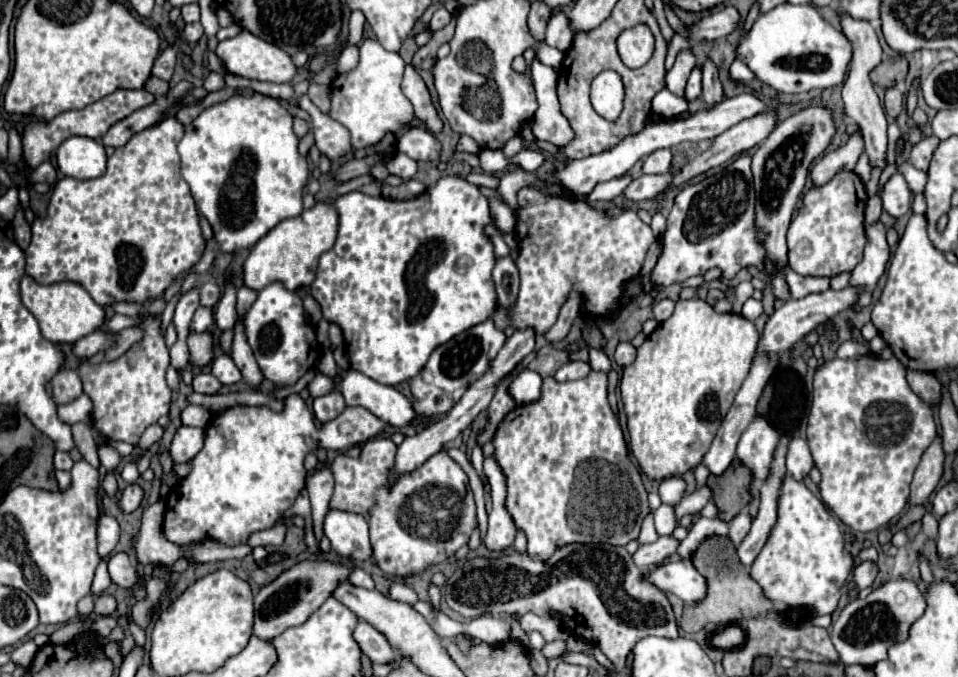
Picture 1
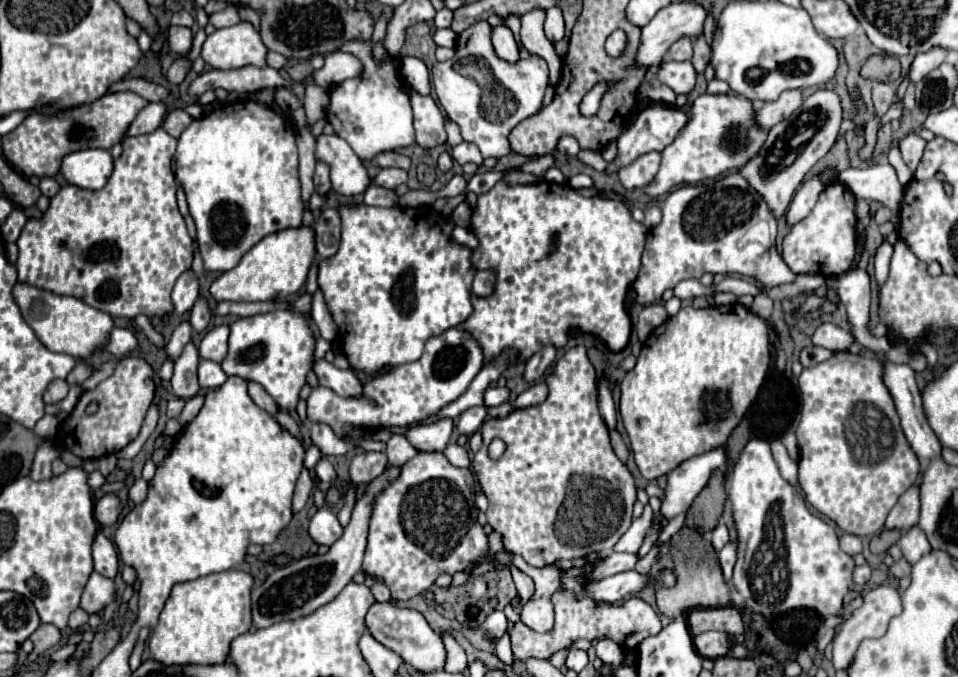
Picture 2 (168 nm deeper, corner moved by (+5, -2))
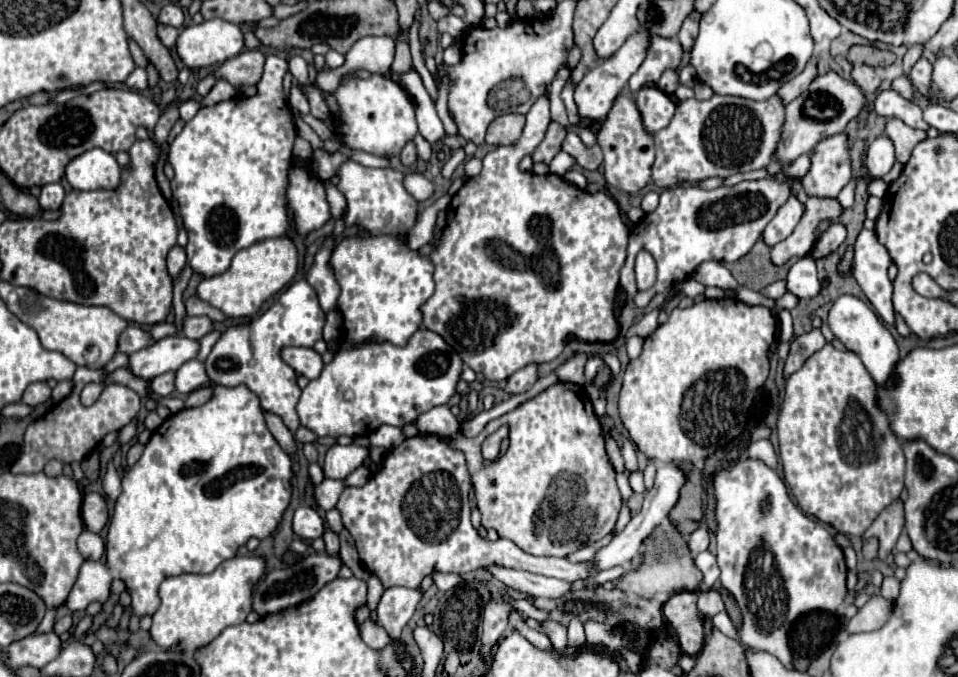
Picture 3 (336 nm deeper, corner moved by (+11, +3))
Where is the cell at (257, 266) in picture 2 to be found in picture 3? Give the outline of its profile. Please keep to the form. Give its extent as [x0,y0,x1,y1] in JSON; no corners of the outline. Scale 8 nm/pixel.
[197,237,297,319]

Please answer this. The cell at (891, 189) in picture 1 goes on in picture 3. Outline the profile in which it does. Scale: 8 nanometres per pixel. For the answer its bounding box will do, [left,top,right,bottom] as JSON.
[867,135,895,179]

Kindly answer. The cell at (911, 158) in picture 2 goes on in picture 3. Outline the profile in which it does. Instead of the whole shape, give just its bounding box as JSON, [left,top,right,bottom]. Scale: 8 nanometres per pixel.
[885,119,927,165]

